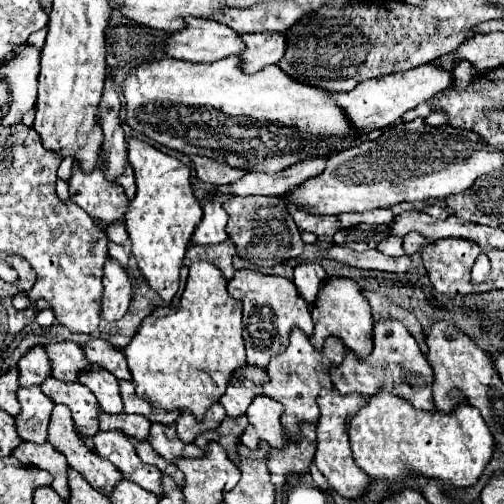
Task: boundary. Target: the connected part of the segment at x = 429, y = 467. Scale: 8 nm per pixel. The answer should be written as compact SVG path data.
M379 389L373 397L367 397L367 405L361 407L361 411L349 423L349 441L351 441L353 459L357 461L357 465L367 475L381 477L385 481L399 481L405 475L413 475L413 477L425 475L441 481L451 481L455 487L473 485L483 473L485 465L489 463L495 441L481 413L469 405L467 397L463 397L459 389L453 389L449 395L451 395L451 401L455 403L455 409L451 413L443 413L443 411L425 413L423 409L413 409L409 401L401 397L393 397L391 393L383 393L383 389Z

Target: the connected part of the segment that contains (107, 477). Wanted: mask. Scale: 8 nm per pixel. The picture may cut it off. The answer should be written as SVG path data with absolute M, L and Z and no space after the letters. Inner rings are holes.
M65 405L53 407L47 441L53 443L53 447L67 457L69 465L77 469L93 487L105 491L107 495L113 489L113 485L121 479L121 471L111 461L97 457L97 453L89 451L89 447L81 441L73 425L73 417L69 409L65 409Z

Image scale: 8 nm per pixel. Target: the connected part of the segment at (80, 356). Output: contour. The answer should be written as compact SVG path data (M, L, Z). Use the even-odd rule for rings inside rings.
M59 341L45 345L51 363L51 375L61 381L77 381L79 371L89 369L89 361L81 347L73 341Z

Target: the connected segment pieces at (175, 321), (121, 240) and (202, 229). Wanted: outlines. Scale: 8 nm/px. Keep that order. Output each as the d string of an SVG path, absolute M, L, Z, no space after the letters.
M193 263L179 307L155 307L123 349L137 397L167 411L187 409L201 419L209 405L225 393L231 373L245 365L241 331L241 303L229 297L223 273L213 263Z
M121 221L113 223L113 225L107 229L107 237L109 237L111 241L119 243L119 245L125 245L125 241L127 241L127 231L125 231L125 225L123 225Z
M205 197L205 201L201 201L201 207L203 207L203 219L193 233L193 243L211 245L211 243L227 241L229 237L225 233L227 213L221 207L219 197Z

